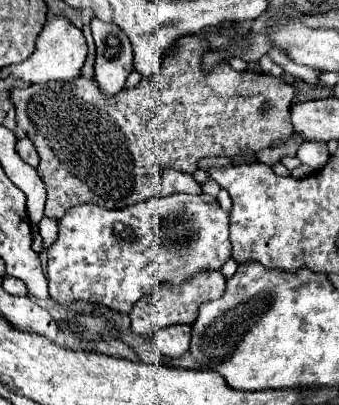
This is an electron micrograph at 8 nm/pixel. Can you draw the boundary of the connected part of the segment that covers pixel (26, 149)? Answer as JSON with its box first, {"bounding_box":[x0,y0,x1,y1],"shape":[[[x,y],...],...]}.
{"bounding_box":[17,139,39,167],"shape":[[[21,139],[21,141],[17,143],[17,153],[21,155],[21,159],[23,159],[25,163],[29,163],[31,167],[37,167],[39,157],[37,157],[37,151],[35,151],[35,147],[33,147],[33,143],[31,143],[29,139]]]}

